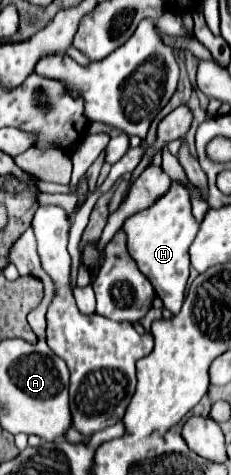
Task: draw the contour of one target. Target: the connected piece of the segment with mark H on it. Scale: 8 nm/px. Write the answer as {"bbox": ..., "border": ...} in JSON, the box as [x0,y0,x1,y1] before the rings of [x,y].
{"bbox":[122,182,198,314],"border":[[[172,182],[152,206],[128,216],[122,224],[122,230],[128,240],[128,252],[132,252],[140,272],[144,272],[144,276],[150,280],[156,294],[162,298],[164,308],[168,308],[172,314],[178,314],[184,302],[190,270],[188,248],[198,232],[198,222],[190,210],[188,190],[184,190],[182,184]]]}

